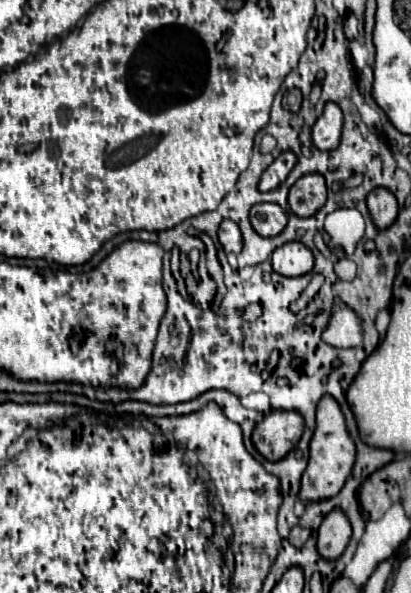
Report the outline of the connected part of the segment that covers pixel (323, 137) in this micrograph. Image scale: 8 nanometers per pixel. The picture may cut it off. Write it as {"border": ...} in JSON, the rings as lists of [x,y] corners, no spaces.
{"border":[[[327,102],[323,114],[311,128],[311,140],[319,150],[335,150],[339,146],[343,114],[335,102]]]}

